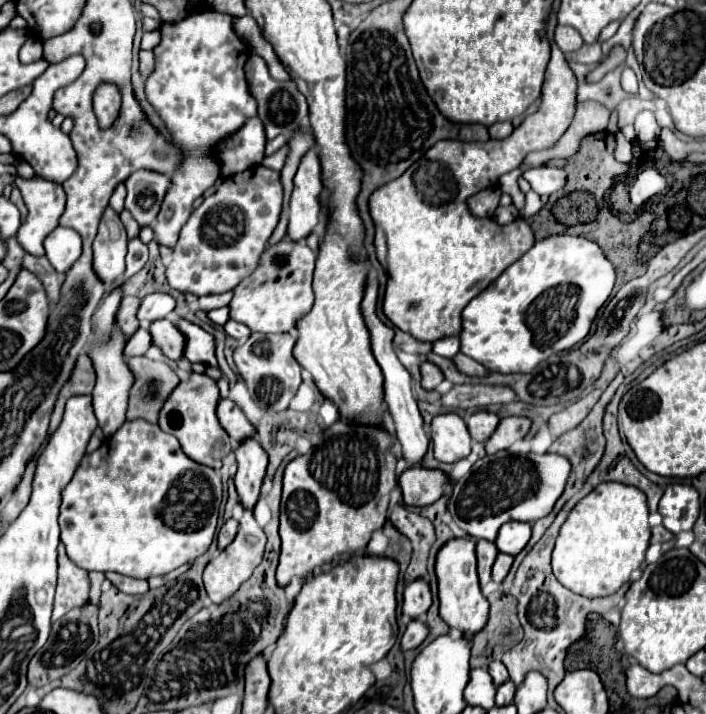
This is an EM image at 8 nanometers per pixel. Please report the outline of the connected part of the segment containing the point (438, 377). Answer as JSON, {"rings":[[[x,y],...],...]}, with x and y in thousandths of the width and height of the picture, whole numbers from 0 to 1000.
{"rings":[[[598,508],[598,542],[603,548],[612,548],[618,545],[623,536],[626,536],[626,520],[615,511],[615,508]]]}

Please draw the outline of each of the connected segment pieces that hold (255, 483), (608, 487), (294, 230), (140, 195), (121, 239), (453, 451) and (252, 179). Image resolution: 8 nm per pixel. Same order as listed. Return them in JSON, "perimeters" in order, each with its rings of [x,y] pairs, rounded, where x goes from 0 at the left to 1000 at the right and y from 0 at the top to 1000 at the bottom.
{"perimeters":[[[[360,612],[346,615],[334,626],[331,634],[334,634],[334,646],[337,646],[337,662],[331,671],[334,688],[340,693],[343,707],[357,713],[368,693],[371,671],[374,671],[377,651],[380,651],[380,637]]],[[[850,676],[833,696],[827,696],[805,721],[802,732],[793,741],[788,766],[782,775],[782,797],[788,811],[807,828],[824,836],[861,836],[873,831],[884,817],[892,814],[895,800],[907,797],[915,780],[921,758],[918,735],[918,707],[915,693],[895,679],[881,676]]],[[[445,209],[428,220],[428,231],[416,248],[416,270],[411,279],[411,312],[408,312],[408,335],[431,338],[453,312],[456,298],[456,237],[453,220]]],[[[195,239],[187,242],[176,259],[178,259],[178,293],[187,298],[187,304],[195,310],[198,318],[212,318],[221,307],[227,287],[232,282],[232,273],[241,262],[241,248],[218,239]]],[[[153,290],[142,310],[142,321],[133,338],[133,360],[130,360],[130,377],[147,399],[161,396],[176,382],[178,343],[181,343],[178,321],[167,298],[161,298]]],[[[629,578],[612,587],[609,609],[615,618],[615,640],[626,648],[646,648],[666,637],[666,609],[649,578]]],[[[365,231],[320,248],[309,268],[292,276],[258,318],[244,366],[235,374],[238,399],[278,416],[331,405],[365,374],[365,363],[394,312],[397,293],[399,259],[394,259],[394,242]]]]}

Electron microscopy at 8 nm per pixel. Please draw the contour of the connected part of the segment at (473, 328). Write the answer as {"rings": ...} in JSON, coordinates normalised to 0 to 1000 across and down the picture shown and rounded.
{"rings":[[[782,329],[759,338],[748,354],[657,430],[652,492],[703,522],[751,522],[762,508],[773,506],[773,500],[810,489],[830,475],[850,430],[867,410],[870,391],[867,368],[853,349],[830,332]]]}

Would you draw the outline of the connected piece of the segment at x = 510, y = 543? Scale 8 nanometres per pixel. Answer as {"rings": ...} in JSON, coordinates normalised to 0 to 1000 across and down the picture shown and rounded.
{"rings":[[[722,730],[722,732],[711,735],[700,763],[708,775],[734,777],[745,766],[748,755],[751,755],[751,735],[739,732],[739,730]]]}

